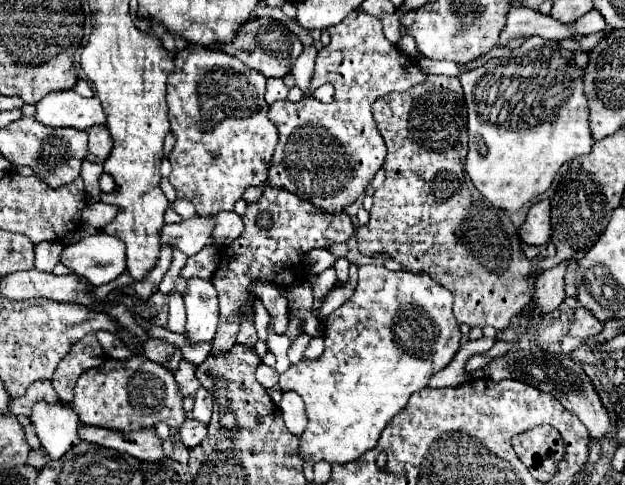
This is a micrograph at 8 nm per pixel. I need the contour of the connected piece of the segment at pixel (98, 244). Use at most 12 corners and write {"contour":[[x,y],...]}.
{"contour":[[107,233],[63,249],[61,263],[95,287],[125,271],[125,245]]}

